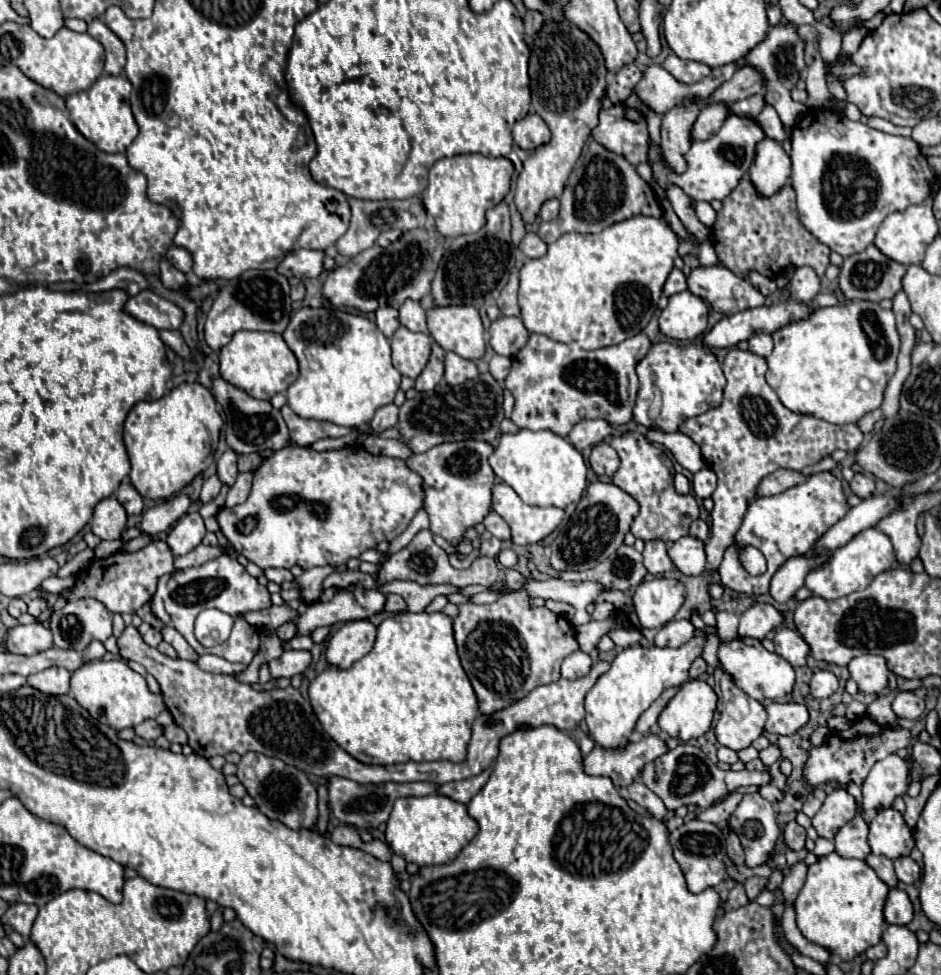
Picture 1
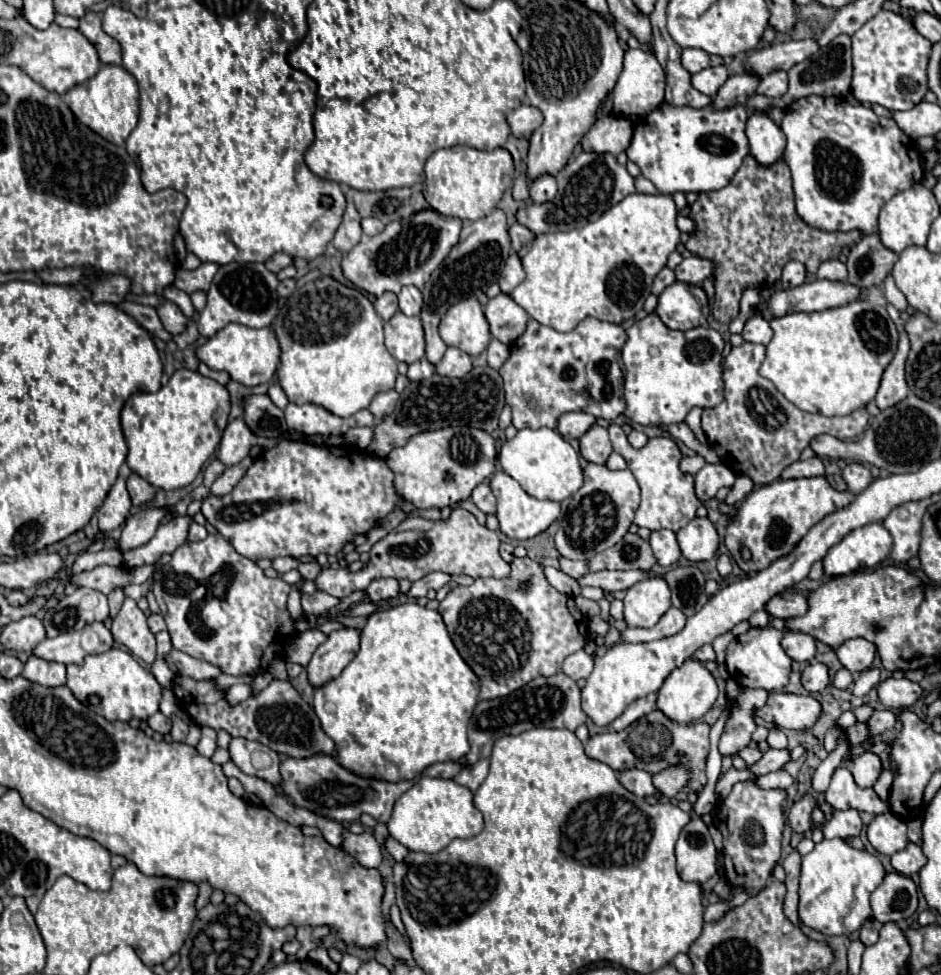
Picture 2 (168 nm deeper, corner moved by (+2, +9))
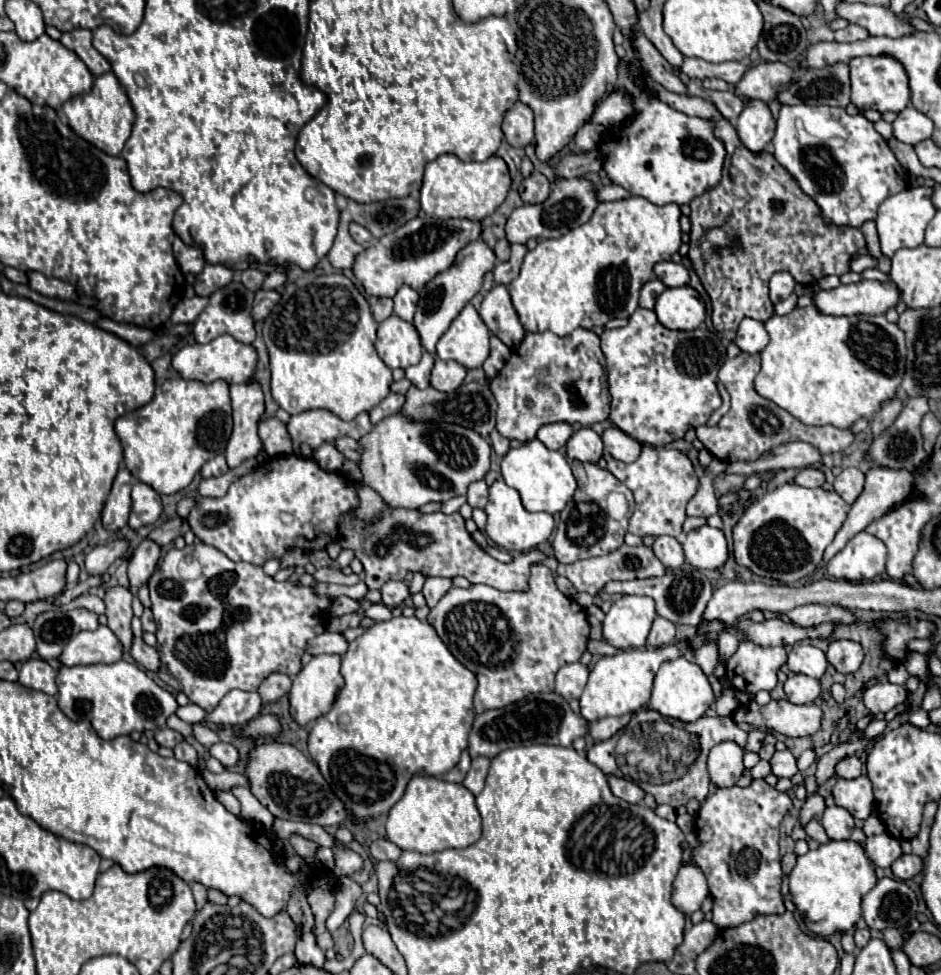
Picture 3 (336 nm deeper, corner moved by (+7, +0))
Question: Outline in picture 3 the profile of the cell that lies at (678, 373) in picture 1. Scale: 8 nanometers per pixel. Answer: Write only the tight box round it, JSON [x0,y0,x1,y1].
[600,308,726,446]

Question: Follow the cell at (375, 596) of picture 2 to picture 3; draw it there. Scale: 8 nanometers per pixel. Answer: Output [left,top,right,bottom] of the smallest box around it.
[382,582,410,608]

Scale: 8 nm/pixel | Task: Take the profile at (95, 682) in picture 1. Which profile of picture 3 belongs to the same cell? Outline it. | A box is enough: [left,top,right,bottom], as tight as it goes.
[56,660,178,740]

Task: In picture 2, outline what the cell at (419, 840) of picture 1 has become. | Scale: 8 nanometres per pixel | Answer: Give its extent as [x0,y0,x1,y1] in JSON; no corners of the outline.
[387,777,483,853]

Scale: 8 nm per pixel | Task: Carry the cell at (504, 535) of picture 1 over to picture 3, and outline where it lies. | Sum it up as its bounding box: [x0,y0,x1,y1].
[468,480,488,508]

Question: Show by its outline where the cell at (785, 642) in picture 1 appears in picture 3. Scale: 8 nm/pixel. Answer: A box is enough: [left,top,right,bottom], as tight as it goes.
[786,644,828,680]

